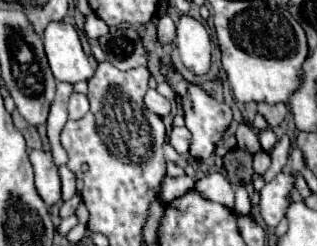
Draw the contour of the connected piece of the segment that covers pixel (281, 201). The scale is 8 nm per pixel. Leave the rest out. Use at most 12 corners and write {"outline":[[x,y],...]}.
{"outline":[[282,171],[260,191],[260,213],[276,227],[292,203],[294,173]]}

